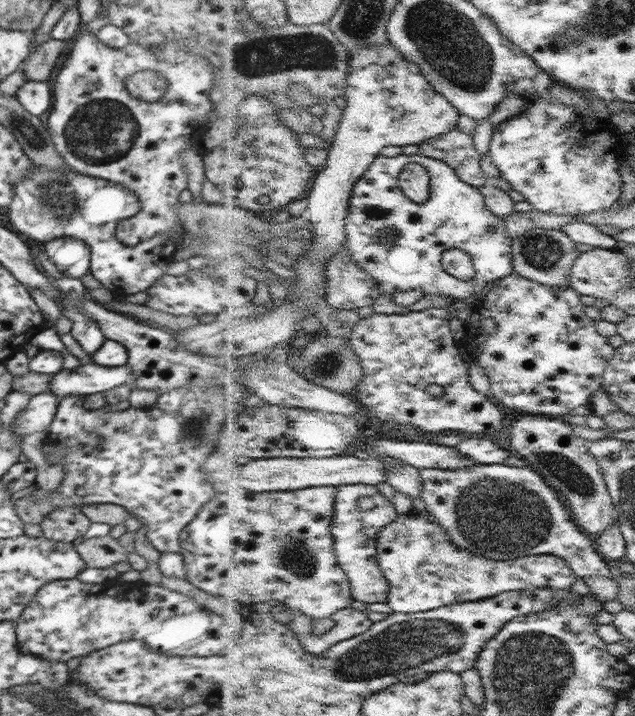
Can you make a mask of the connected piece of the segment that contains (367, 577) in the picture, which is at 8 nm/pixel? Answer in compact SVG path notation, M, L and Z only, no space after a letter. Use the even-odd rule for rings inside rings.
M370 484L342 485L336 497L336 519L332 523L332 532L336 538L336 552L344 571L351 577L354 596L357 600L367 603L389 602L391 582L384 575L378 558L380 533L384 528L394 525L400 514L393 500L388 500L380 488ZM362 498L370 498L375 508L364 510L360 506Z

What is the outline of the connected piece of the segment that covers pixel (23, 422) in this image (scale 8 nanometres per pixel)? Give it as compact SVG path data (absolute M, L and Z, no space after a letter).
M48 391L31 396L28 406L15 416L15 435L41 435L53 421L57 411L57 396Z

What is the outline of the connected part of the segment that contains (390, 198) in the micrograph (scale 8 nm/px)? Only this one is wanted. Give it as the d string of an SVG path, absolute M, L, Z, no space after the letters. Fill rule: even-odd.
M420 152L416 156L408 156L408 154L402 154L396 157L390 156L379 156L376 158L375 163L372 165L371 170L367 171L367 174L363 176L356 183L355 194L351 200L351 212L347 218L347 231L349 232L346 245L349 247L353 256L358 261L358 264L372 273L372 276L375 276L378 279L379 286L381 286L382 293L384 295L393 296L393 294L398 294L400 292L406 292L407 290L416 290L420 288L424 291L425 294L431 295L446 295L451 297L454 300L454 305L463 305L466 303L468 298L472 299L475 295L481 294L482 290L490 284L490 282L498 282L499 279L510 276L517 272L515 269L515 239L511 237L511 232L508 230L507 220L504 217L498 216L488 205L487 205L487 196L483 193L482 188L478 188L476 185L470 184L468 181L465 181L460 175L459 172L447 162L444 162L440 159L434 159L430 156L425 156ZM413 162L418 162L425 166L431 174L431 197L427 203L420 204L419 202L413 201L407 194L404 192L404 189L401 187L400 181L404 169L408 164ZM452 248L460 248L461 250L469 253L471 255L471 260L473 261L474 267L476 268L477 275L471 281L461 280L452 276L444 264L442 264L442 258L446 254L446 250L452 250Z

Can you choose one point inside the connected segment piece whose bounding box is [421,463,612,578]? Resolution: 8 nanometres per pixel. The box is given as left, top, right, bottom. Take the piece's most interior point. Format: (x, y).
(503, 512)

